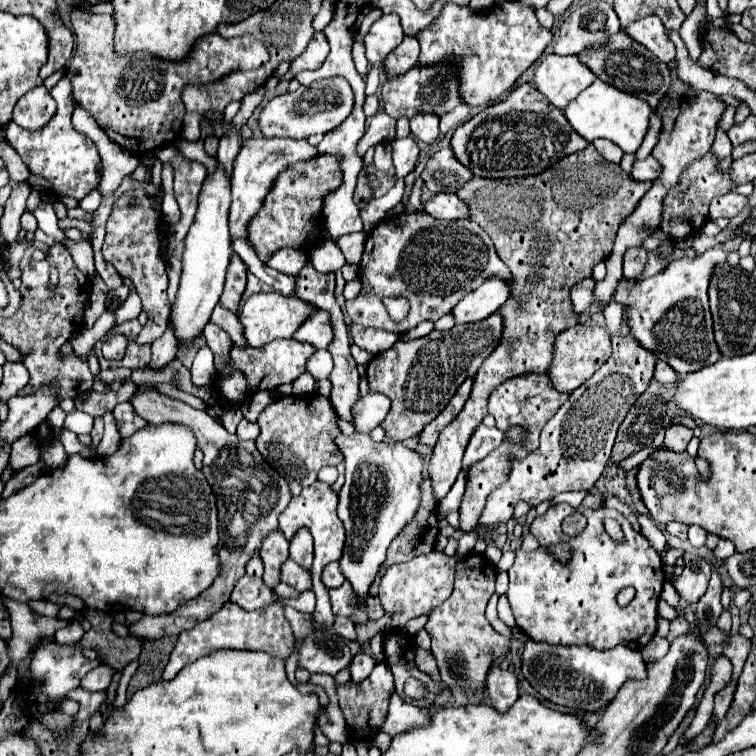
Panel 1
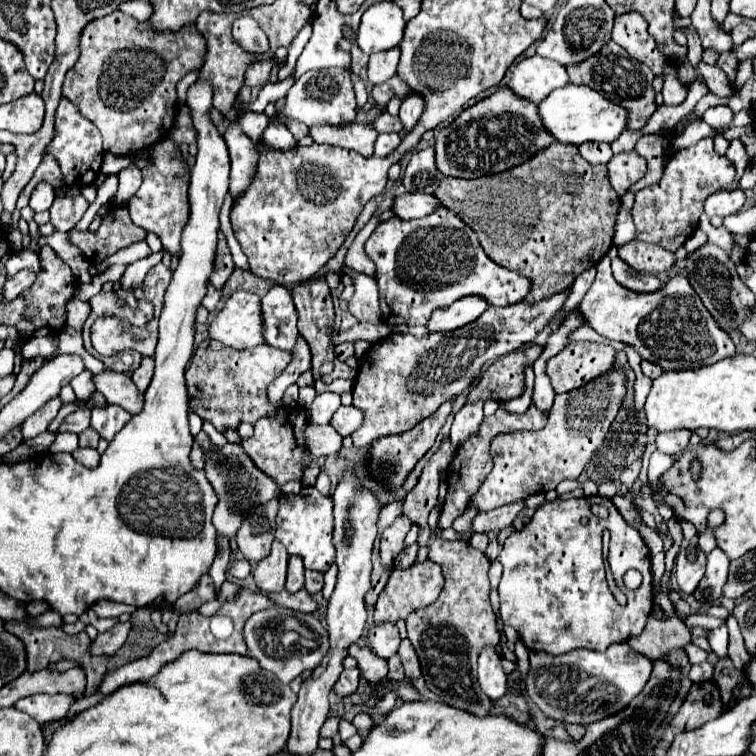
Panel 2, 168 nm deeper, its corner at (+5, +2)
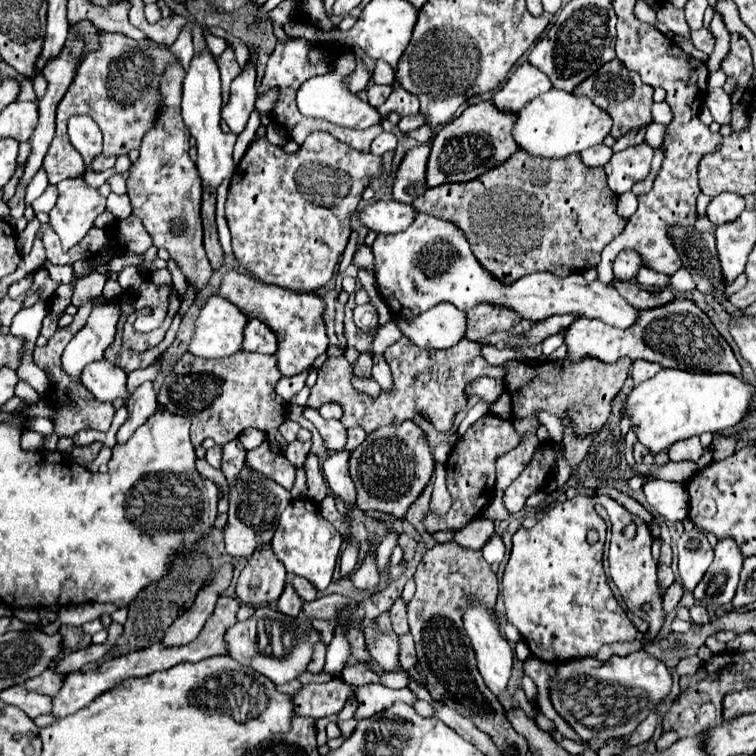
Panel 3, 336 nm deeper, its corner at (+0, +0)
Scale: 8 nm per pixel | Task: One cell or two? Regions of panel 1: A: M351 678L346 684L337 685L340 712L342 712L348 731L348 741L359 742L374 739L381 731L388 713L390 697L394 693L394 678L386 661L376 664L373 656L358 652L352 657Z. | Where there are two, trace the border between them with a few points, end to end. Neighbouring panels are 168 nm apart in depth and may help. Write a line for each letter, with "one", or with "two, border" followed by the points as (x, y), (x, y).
A: two, border (376, 664), (362, 680), (355, 681), (352, 679)

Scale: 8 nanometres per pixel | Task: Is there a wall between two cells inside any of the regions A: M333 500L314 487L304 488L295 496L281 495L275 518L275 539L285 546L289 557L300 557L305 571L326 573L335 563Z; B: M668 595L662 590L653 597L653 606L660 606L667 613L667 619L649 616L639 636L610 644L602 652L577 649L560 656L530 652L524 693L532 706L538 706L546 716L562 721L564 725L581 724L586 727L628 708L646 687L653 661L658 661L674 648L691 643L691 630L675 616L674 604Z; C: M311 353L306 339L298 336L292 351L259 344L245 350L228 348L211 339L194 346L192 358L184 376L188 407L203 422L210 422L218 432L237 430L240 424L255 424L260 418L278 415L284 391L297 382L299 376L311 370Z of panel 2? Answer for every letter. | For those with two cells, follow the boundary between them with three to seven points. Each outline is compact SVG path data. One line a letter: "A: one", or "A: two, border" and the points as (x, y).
A: one
B: two, border (625, 640), (634, 650), (647, 656), (652, 661)
C: two, border (291, 351), (290, 361), (266, 389), (266, 396), (269, 400), (280, 403)

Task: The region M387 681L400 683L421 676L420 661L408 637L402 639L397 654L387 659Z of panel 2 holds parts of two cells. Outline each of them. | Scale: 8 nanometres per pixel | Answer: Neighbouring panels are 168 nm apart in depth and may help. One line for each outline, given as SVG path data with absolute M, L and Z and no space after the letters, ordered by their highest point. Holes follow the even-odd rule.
M408 637L402 639L397 653L400 655L401 664L409 681L419 678L421 676L420 661Z
M398 653L394 654L394 656L391 656L389 659L387 659L387 668L387 681L393 683L409 681L409 679L406 676L406 673L404 672L404 667L401 664L400 655Z

